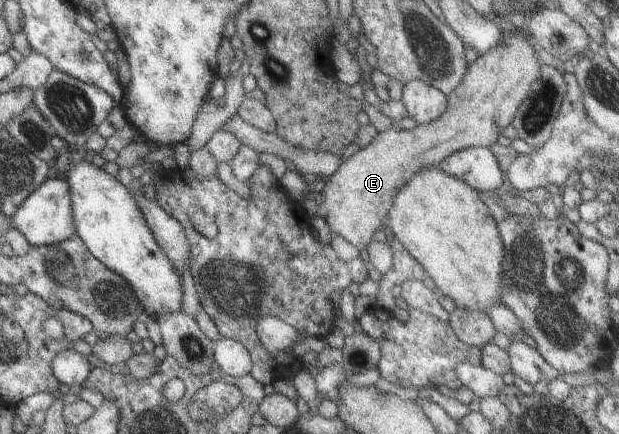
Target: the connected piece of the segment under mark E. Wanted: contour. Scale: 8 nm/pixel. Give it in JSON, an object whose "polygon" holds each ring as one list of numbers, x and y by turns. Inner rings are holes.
{"polygon":[[522,27,503,31,503,37,487,52,480,54,468,64,465,74,459,84,446,96,448,100,445,110,435,120,412,129,385,129,379,131,366,147,350,157,343,158,337,170,325,180,325,186,320,191,323,204,323,220,330,232,344,238,355,248,365,248,372,239,375,230,382,229,386,222,387,211,392,203,394,193,401,188,417,171,436,165,451,153,465,147,489,147,496,142,503,128,510,124,517,107,529,96,531,83,540,75,539,67,543,65,537,60,537,55,530,43,528,32]]}

